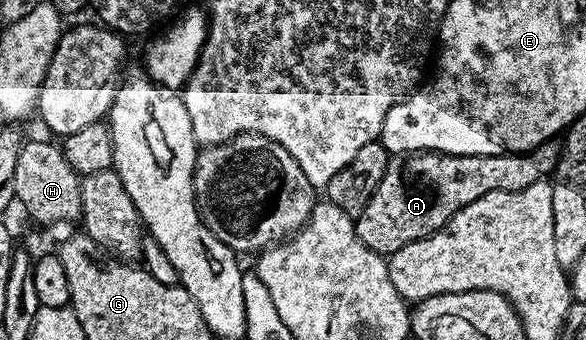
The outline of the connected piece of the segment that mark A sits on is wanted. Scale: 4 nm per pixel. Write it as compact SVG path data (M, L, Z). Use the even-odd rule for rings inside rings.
M552 139L543 141L524 153L508 151L497 155L454 157L452 153L424 151L392 156L387 162L385 175L381 175L381 183L377 183L377 191L373 191L365 211L361 211L361 215L355 221L359 241L380 255L396 253L401 247L417 239L432 237L441 227L445 227L445 223L449 223L454 213L481 199L481 195L489 195L489 191L521 191L525 187L533 187L533 183L548 180L555 172L560 152L560 142Z

